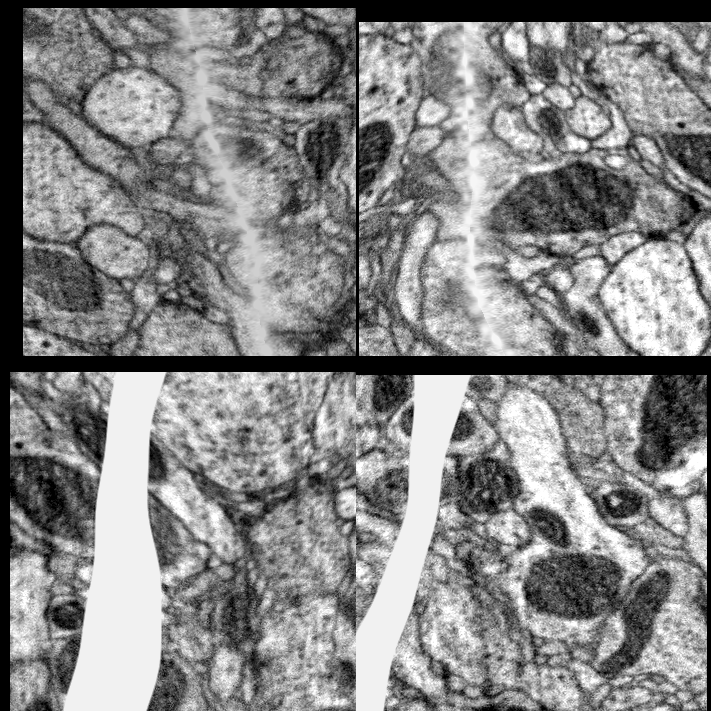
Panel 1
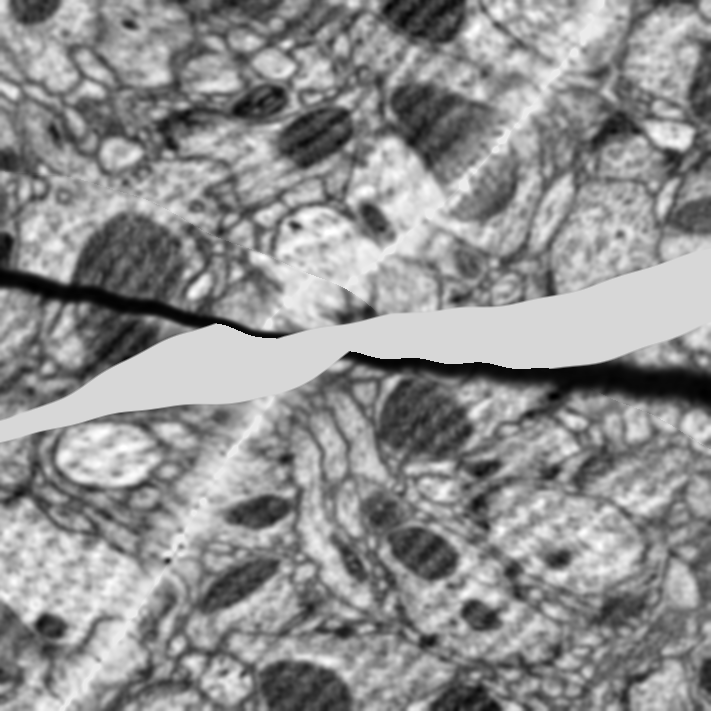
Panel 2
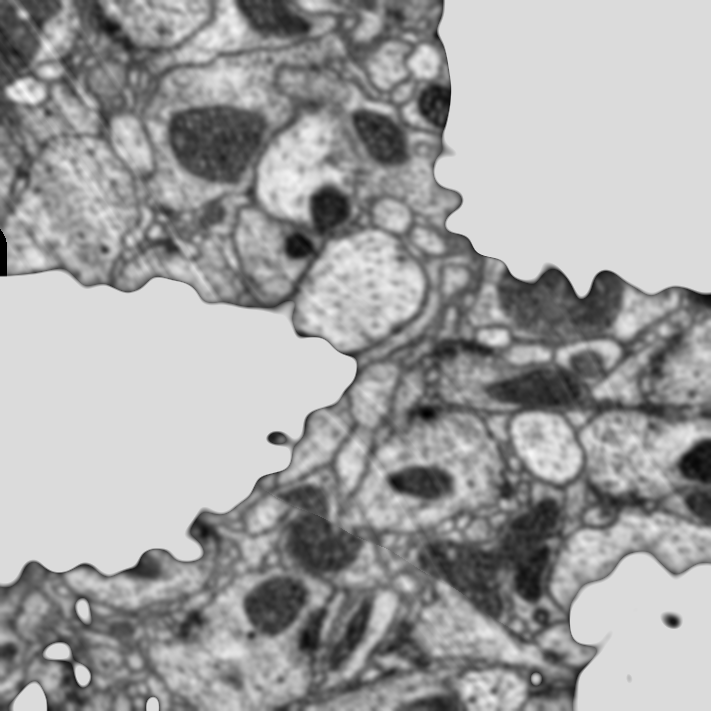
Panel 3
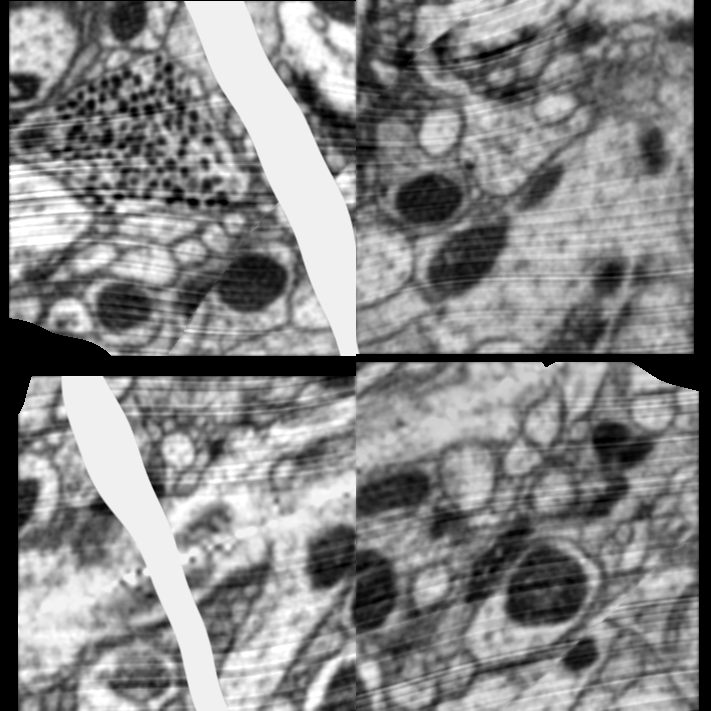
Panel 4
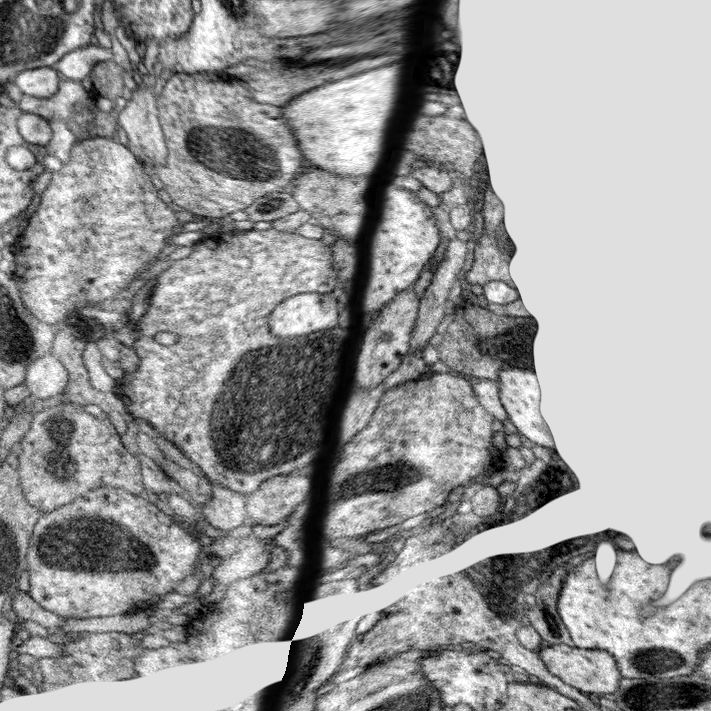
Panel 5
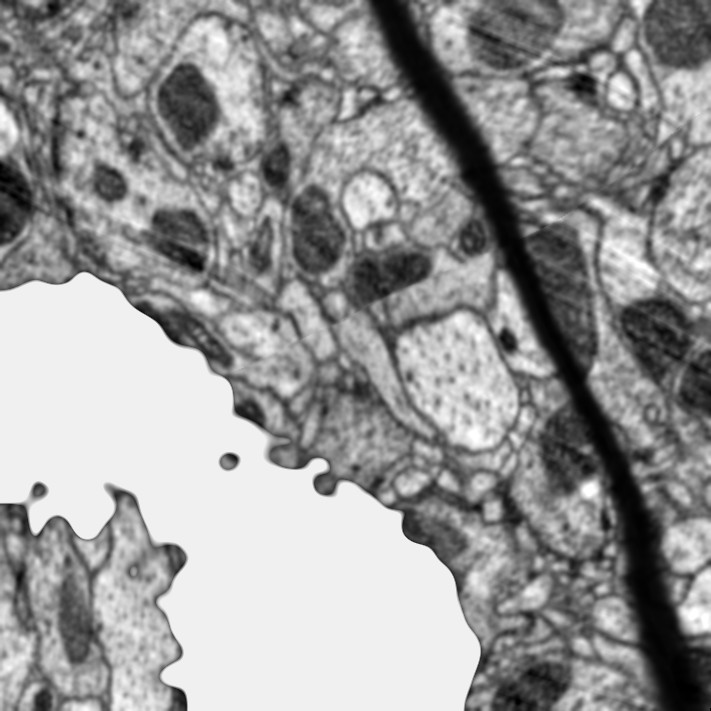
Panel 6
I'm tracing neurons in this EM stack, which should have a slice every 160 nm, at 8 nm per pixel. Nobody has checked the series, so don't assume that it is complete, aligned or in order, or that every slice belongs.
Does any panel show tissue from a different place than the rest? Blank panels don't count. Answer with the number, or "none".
4

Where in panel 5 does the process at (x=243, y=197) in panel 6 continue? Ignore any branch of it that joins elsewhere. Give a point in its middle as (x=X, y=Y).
(x=277, y=502)

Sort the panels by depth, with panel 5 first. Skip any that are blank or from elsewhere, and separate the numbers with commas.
5, 3, 2, 6, 1

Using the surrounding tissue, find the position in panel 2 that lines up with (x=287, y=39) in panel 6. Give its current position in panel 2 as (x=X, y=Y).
(x=619, y=477)

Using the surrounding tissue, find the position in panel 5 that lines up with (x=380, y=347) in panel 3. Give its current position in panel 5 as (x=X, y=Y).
(x=390, y=299)

